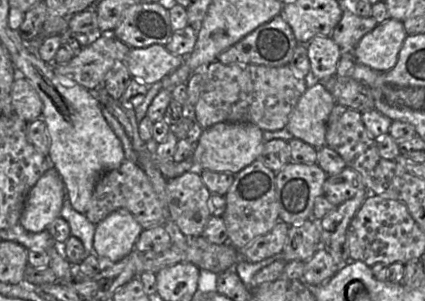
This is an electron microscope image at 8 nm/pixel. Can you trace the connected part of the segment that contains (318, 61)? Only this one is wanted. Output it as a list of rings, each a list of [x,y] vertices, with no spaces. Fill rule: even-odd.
[[[316,36],[307,44],[313,81],[323,82],[336,75],[340,49],[331,36]]]

